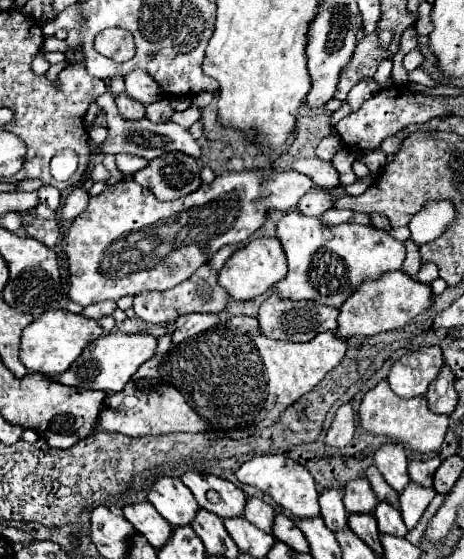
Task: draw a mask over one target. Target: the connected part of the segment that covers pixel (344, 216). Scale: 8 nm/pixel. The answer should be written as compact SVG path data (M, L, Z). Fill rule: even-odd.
M330 208L320 218L328 226L336 226L336 224L342 224L342 222L356 222L356 224L366 224L366 226L370 224L368 214L360 214L360 212L354 212L354 210L338 210L338 208Z

